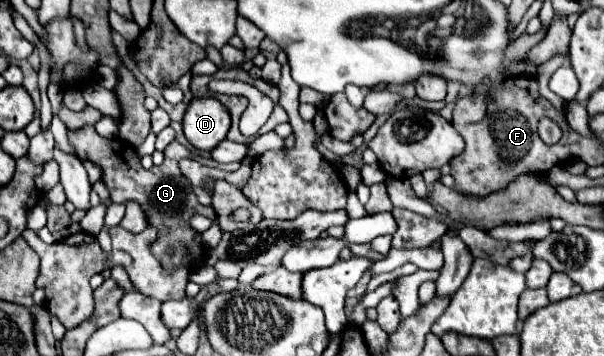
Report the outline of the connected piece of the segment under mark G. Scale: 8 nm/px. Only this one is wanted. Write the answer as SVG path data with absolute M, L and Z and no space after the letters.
M84 125L76 131L70 131L68 129L68 141L70 145L74 147L76 155L80 159L90 159L92 163L100 165L102 169L102 183L108 187L110 191L110 201L112 203L128 203L128 201L136 201L144 215L146 215L146 221L150 227L156 227L160 237L158 241L154 241L150 245L150 251L156 253L156 257L164 259L164 251L168 249L166 245L172 241L174 245L180 245L184 251L176 257L172 257L172 263L162 263L166 271L174 271L178 269L178 265L182 265L182 261L188 261L188 267L192 269L194 263L196 263L196 251L198 251L198 263L202 261L202 257L206 259L206 247L202 245L202 233L192 229L190 227L190 219L194 215L204 215L212 221L218 219L218 215L214 213L212 207L204 207L198 203L190 183L186 181L186 177L182 177L182 171L178 167L180 159L195 158L201 164L216 166L222 170L233 172L240 168L240 163L228 163L219 164L212 161L211 158L204 158L200 155L194 155L184 145L180 145L178 141L172 141L168 147L166 147L166 161L160 165L160 167L154 167L154 169L144 169L136 151L128 147L128 143L122 143L118 137L112 137L112 139L106 139L102 135L98 135L98 131L92 127L92 125Z

